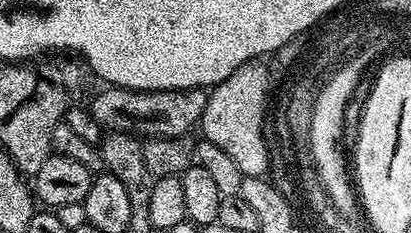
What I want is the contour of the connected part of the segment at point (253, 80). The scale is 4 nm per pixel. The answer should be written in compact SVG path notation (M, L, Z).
M242 65L228 79L209 90L204 115L200 122L201 136L216 143L220 151L225 151L240 167L243 177L261 173L260 166L267 165L264 142L258 137L258 121L262 121L262 101L266 90L264 70L251 65Z

